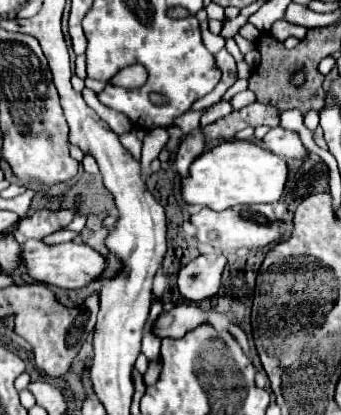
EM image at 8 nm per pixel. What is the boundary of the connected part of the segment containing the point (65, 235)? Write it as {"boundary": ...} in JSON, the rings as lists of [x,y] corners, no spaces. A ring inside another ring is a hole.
{"boundary":[[[62,229],[62,231],[56,231],[52,237],[44,239],[46,243],[64,243],[64,241],[74,241],[78,237],[78,233],[70,231],[70,229]]]}

